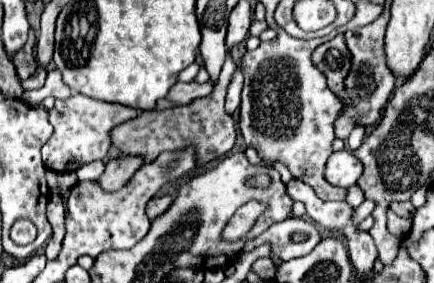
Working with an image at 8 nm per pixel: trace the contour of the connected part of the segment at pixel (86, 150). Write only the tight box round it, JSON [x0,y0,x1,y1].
[41,95,139,173]

